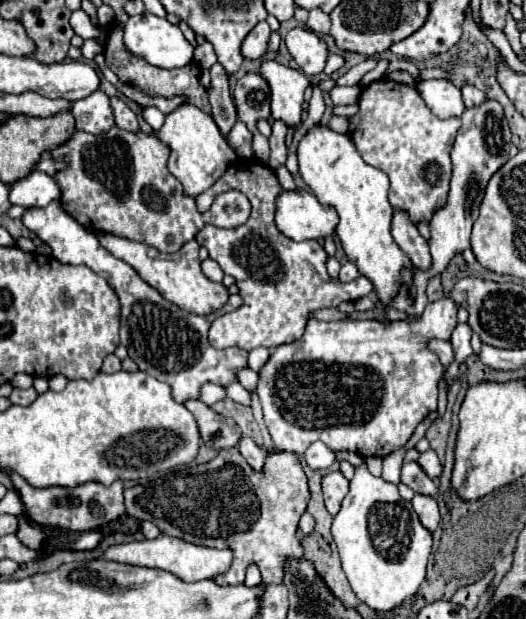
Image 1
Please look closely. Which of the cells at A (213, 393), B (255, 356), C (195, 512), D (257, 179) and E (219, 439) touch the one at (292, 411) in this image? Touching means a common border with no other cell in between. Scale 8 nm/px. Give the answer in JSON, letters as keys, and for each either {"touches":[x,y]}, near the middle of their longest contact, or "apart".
{"A":"apart","B":{"touches":[266,362]},"C":{"touches":[287,450]},"D":{"touches":[292,340]},"E":"apart"}

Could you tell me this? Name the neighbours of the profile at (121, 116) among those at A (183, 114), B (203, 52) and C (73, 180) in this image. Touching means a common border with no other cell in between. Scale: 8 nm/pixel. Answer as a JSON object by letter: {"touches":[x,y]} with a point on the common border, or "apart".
{"A":"apart","B":"apart","C":{"touches":[126,128]}}

